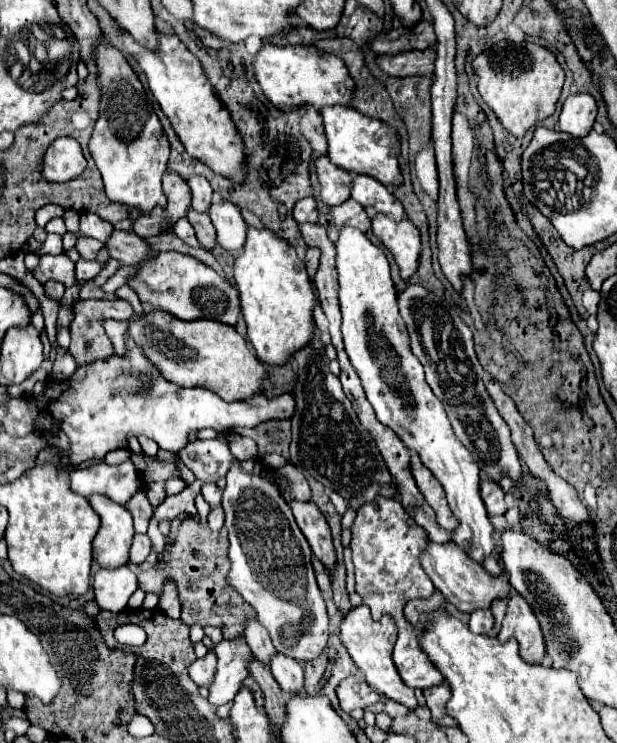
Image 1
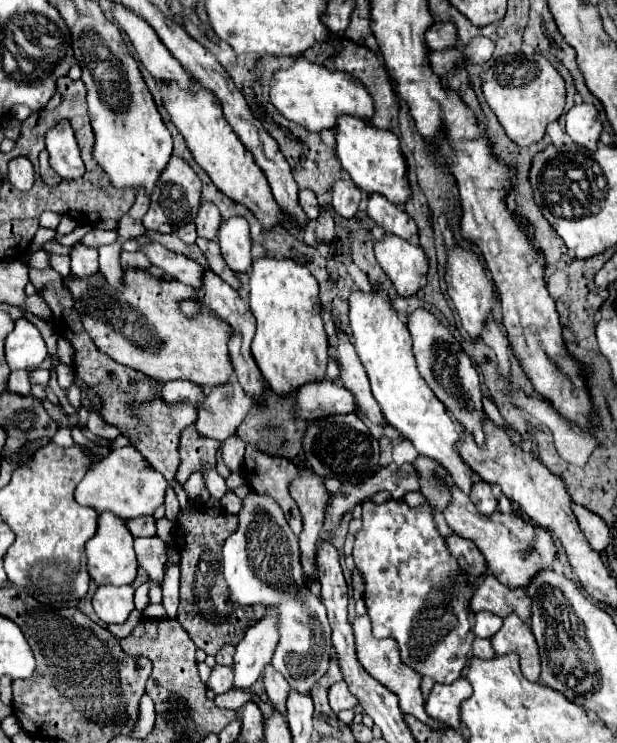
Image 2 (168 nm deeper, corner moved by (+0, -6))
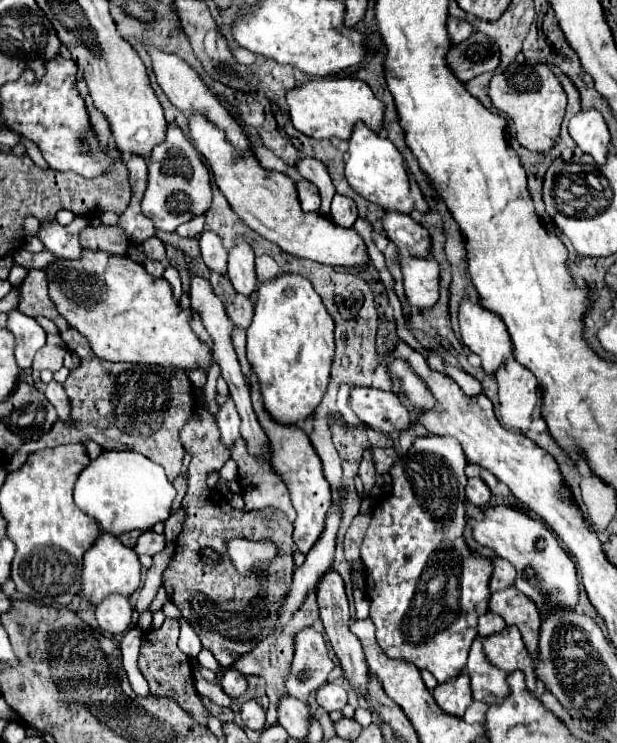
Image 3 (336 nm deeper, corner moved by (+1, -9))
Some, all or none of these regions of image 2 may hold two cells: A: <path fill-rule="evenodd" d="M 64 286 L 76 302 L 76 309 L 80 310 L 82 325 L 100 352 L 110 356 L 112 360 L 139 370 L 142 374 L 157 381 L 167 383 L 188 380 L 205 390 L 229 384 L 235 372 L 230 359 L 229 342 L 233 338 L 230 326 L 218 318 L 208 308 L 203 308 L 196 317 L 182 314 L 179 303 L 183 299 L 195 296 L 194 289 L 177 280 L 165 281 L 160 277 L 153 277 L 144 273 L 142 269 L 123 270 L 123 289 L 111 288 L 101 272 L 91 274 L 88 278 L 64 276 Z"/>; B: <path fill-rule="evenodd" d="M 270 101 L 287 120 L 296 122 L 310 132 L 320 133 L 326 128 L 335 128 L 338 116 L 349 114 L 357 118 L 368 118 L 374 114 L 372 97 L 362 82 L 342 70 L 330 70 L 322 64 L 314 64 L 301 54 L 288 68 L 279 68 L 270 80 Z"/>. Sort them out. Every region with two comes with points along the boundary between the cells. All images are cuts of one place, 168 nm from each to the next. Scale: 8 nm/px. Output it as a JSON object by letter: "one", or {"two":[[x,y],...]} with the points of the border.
{"A":"one","B":"one"}

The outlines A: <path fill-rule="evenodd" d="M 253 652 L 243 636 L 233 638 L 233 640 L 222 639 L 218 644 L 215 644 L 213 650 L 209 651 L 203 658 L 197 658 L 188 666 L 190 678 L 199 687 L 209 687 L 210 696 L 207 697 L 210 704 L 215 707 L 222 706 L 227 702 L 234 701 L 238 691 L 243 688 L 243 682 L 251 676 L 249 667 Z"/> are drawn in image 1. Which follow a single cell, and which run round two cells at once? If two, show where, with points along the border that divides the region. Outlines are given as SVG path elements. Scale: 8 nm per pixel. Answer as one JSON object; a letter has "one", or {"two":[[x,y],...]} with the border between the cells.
{"A":{"two":[[212,650],[216,657],[216,668],[209,687]]}}

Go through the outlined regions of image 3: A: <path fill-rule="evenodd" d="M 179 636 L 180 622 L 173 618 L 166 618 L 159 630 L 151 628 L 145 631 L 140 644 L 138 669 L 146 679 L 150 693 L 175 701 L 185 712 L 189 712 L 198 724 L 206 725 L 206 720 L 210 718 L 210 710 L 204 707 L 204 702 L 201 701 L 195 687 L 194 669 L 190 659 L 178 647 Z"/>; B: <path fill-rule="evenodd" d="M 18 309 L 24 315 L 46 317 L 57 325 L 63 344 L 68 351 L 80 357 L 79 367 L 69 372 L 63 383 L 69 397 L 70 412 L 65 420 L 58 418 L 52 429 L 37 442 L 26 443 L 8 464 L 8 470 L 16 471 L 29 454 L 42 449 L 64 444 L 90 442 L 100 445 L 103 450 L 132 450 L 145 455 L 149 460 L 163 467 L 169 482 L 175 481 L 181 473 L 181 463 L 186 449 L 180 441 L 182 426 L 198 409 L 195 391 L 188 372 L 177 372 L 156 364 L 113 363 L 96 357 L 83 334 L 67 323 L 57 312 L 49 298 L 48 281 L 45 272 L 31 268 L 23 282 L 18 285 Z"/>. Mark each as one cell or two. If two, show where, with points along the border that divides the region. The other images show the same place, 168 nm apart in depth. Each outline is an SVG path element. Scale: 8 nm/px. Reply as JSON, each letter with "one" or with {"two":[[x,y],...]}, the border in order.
{"A":"one","B":"one"}

